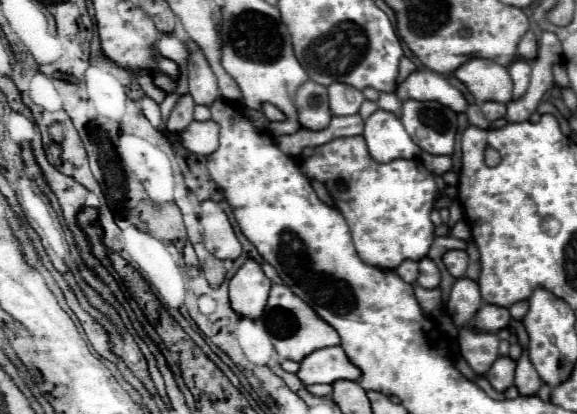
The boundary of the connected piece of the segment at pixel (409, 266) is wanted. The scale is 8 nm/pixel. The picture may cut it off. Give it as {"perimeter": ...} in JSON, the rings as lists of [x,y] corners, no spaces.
{"perimeter":[[[404,261],[404,263],[398,265],[396,273],[398,273],[406,283],[412,283],[412,285],[414,285],[416,279],[418,279],[418,263],[416,263],[416,261]]]}

